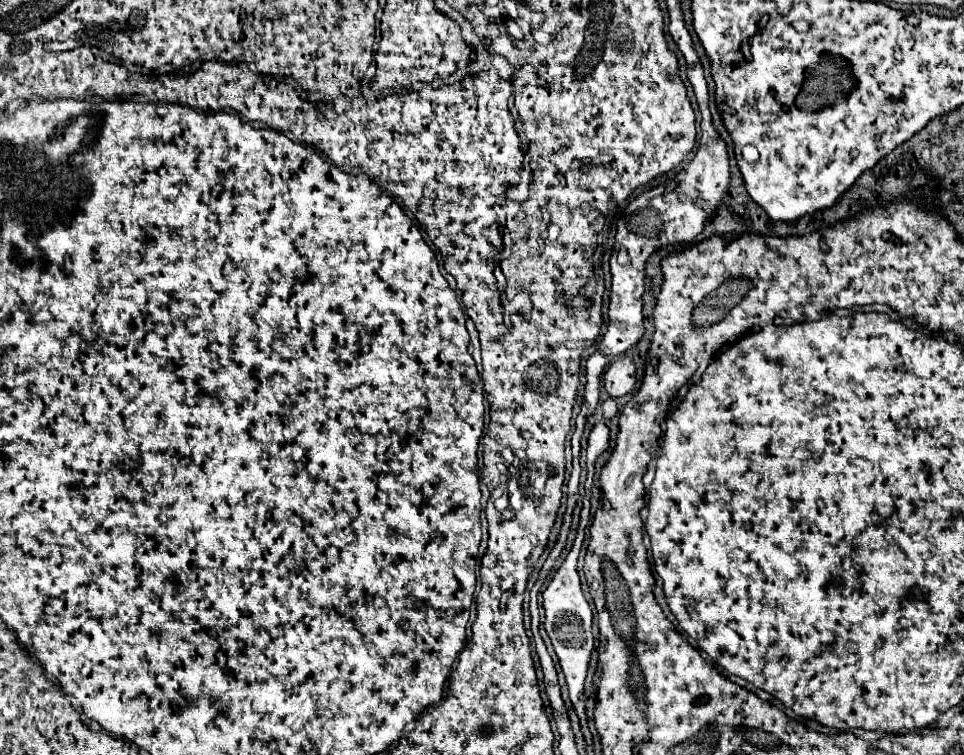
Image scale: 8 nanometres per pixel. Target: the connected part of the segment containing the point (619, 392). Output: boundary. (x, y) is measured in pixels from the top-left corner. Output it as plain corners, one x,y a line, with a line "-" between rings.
620,356
616,358
606,374
604,374
604,388
612,397
617,398
630,394
636,384
636,366
630,356

